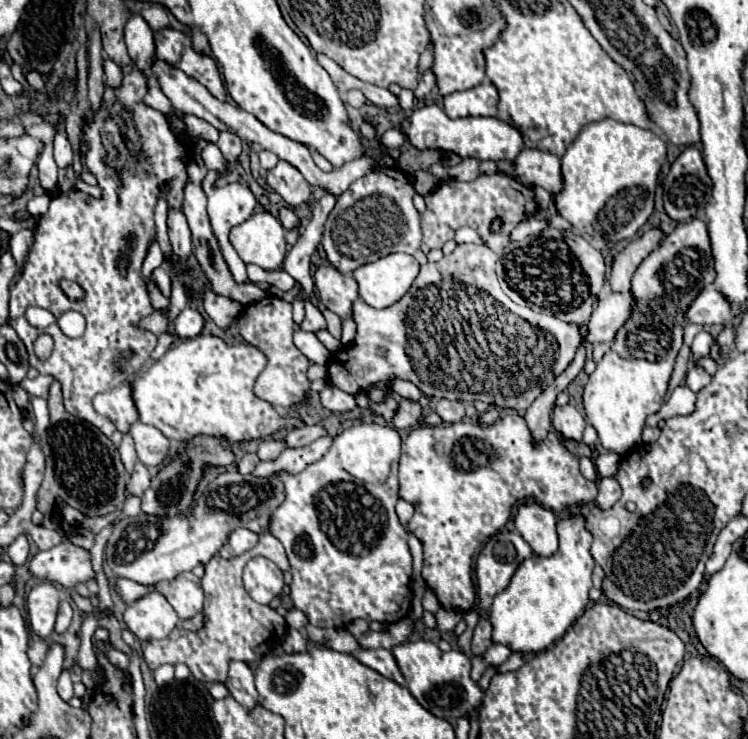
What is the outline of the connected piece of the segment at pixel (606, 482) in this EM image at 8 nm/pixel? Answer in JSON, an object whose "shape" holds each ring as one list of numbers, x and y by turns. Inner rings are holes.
{"shape":[[602,478,598,482,598,496,596,496,596,506,600,510,610,510,614,502,622,496,622,490,614,478]]}

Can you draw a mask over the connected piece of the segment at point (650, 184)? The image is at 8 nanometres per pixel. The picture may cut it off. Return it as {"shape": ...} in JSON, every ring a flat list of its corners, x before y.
{"shape":[[612,118,592,122,580,130,576,140,562,156,564,190,556,194,558,214,564,216,576,230,586,232,590,236,600,234,610,242,628,240,640,230,642,224,646,224,646,220,654,210,654,190,658,184,658,174,664,164,666,164,666,142,652,130,622,124]]}

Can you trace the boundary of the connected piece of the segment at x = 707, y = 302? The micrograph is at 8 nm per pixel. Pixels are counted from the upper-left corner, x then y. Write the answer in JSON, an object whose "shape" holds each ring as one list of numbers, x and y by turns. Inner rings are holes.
{"shape":[[710,284,706,286,686,310,686,322,712,326,712,324,726,324,732,320,732,310,728,300]]}

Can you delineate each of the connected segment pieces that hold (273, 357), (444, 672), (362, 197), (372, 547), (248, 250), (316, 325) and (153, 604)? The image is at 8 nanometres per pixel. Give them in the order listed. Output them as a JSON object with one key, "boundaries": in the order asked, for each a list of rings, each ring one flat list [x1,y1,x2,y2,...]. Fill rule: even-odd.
{"boundaries":[[[266,296,260,302,254,302,246,306,240,316,238,316,238,328,242,338,256,346,268,360,266,368,260,372,254,384,254,394,274,406,280,408,290,408,292,404,298,404,306,398,310,390,310,382,306,378,306,368,308,368,308,358,294,346,292,342,292,304,284,302,276,296]],[[410,640,406,644,394,646,392,654,412,696,434,716,456,720,462,714,472,714,474,708,480,704,482,692,478,684,470,680,470,660,460,650,442,652,436,644,428,640]],[[374,168,370,174,350,184,348,192,338,198,338,204,326,220,322,246,330,264,342,274,350,274,358,266,392,252,414,254,420,248,422,230,420,214,412,204,412,196,412,180,396,168]],[[358,422,340,432,330,450,304,472,290,474,280,470,274,474,274,478,284,484,286,498,274,510,268,530,284,544,290,560,294,578,290,584,292,608,302,610,312,626,346,628,356,618,392,624,410,614,412,554,408,548,408,532,394,512,398,502,400,444,402,440,394,428],[316,506,326,506,326,532,320,528]],[[270,212,254,214,234,226,230,242,246,264,256,264,264,270,278,270,286,256,284,228]],[[300,288,298,294,296,294,298,300,304,302,304,310,306,310,306,316,304,316,304,322,300,324,300,328,304,332,318,332,318,330,326,330,326,320,322,316,322,312,312,304,310,296]],[[150,592,126,606,124,622,138,640,154,640,166,638,180,618,162,592]]]}

